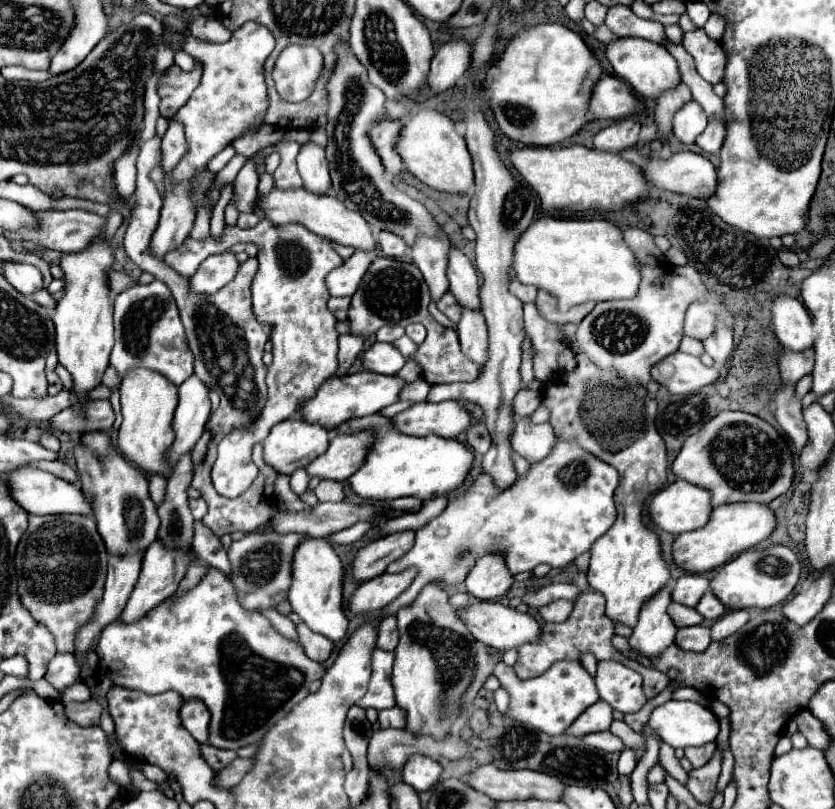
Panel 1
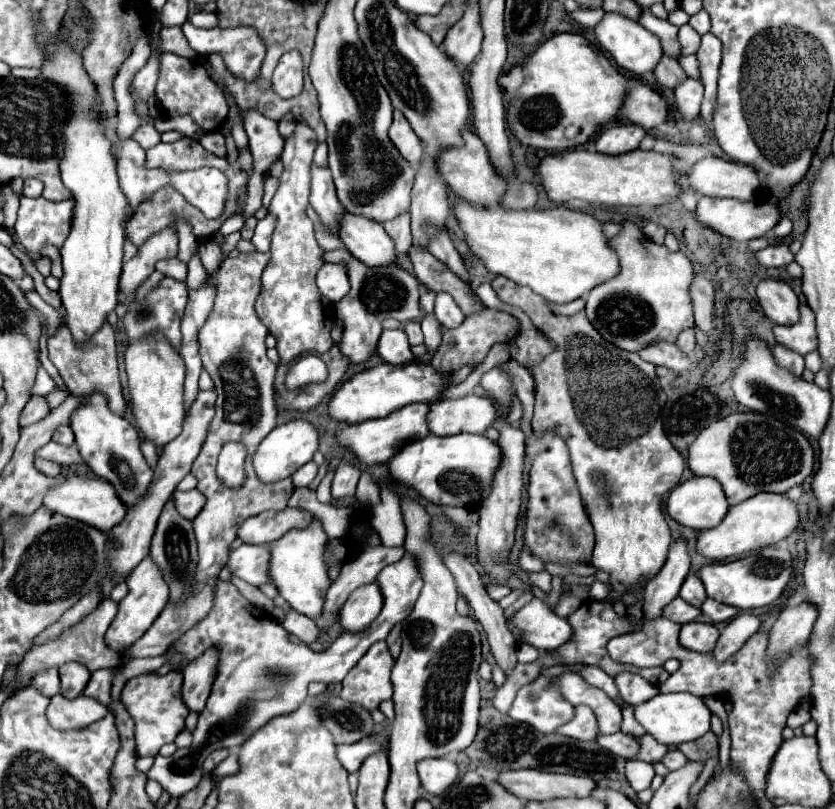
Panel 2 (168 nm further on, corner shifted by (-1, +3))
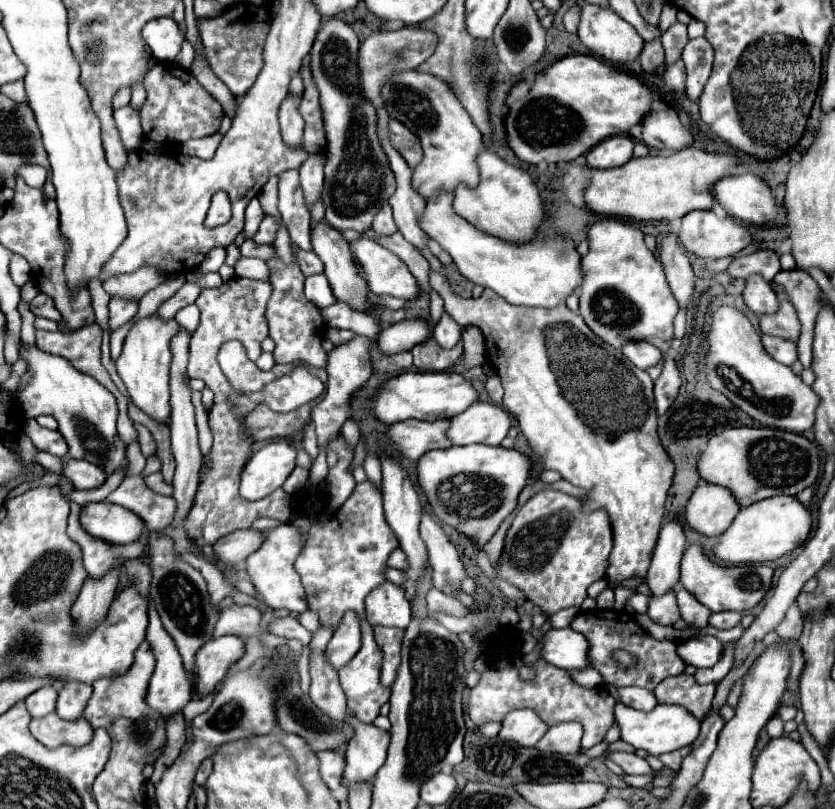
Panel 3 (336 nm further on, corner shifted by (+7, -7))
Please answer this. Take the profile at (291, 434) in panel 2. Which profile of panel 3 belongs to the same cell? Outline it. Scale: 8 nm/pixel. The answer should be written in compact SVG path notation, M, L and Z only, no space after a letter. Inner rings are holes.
M271 440L259 448L247 462L241 474L241 496L247 500L261 500L283 486L295 468L297 450L283 442Z

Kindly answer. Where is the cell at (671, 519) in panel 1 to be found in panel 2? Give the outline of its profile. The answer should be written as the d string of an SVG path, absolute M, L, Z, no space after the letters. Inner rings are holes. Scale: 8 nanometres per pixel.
M695 476L679 484L671 490L665 504L673 520L695 530L715 528L729 510L723 486L711 476Z

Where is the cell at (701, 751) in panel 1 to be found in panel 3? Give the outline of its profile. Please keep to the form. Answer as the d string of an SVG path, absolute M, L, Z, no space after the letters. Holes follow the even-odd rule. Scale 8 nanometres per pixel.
M687 746L687 748L679 748L679 750L675 750L675 752L669 752L669 754L663 754L659 760L665 764L665 766L669 766L671 770L679 770L679 766L681 766L681 760L687 756L691 752L691 746Z

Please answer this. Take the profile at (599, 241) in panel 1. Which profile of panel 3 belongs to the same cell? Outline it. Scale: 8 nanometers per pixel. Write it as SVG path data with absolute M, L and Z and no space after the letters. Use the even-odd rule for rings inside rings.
M443 194L435 202L427 202L421 216L421 228L449 252L455 266L467 280L495 290L509 304L555 308L565 304L567 296L583 282L581 254L577 252L577 246L571 238L549 236L533 238L521 244L507 242L477 230L465 218L455 214L453 194Z

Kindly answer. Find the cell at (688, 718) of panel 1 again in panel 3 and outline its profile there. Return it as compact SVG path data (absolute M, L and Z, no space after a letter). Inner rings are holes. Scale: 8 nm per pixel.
M615 704L615 720L621 728L621 740L631 744L633 748L643 748L653 756L661 756L665 752L679 750L683 746L689 746L699 736L701 720L697 720L687 708L683 706L671 706L671 704L657 704L651 712L639 712L633 708L627 708L625 704Z

